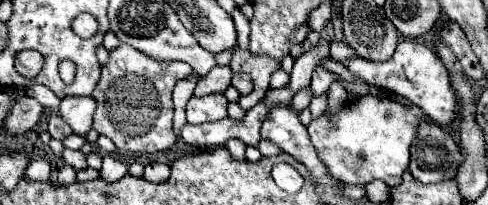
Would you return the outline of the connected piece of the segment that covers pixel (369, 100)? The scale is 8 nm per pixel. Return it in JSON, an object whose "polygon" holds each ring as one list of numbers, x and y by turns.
{"polygon":[[364,95,350,99,344,105,344,111,336,115,336,123,328,123,326,115,314,119,308,125,308,135,320,161,340,183,368,185,370,181,380,179,388,187,396,187,402,183,402,173,408,169,410,147,422,121,434,123,416,105,400,105,388,97]]}

